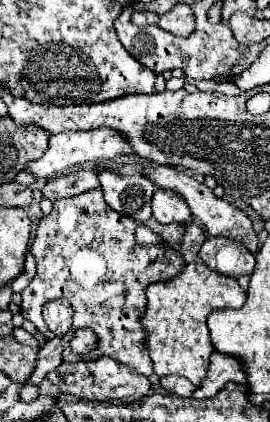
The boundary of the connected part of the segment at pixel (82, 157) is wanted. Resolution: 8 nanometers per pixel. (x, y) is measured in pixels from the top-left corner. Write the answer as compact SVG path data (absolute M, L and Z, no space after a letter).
M92 129L92 131L76 131L76 133L58 133L52 135L48 141L48 151L40 161L28 163L26 171L32 171L36 179L50 179L64 169L84 163L84 161L96 161L96 159L116 159L122 155L130 155L134 149L128 145L128 139L124 139L124 133L118 133L116 129Z

